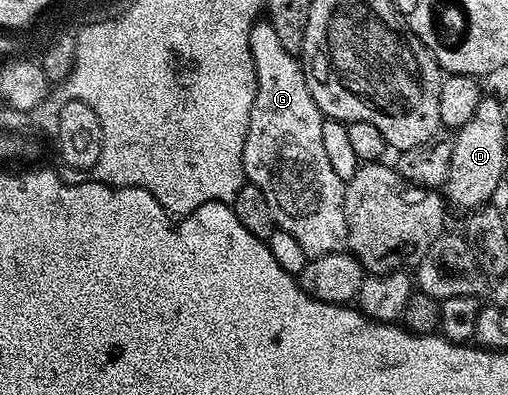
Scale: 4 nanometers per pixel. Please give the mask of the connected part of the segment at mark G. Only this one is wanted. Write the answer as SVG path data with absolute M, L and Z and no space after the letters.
M259 20L250 29L250 51L256 76L256 96L248 120L248 136L244 140L244 172L249 185L260 188L272 208L274 225L288 232L300 243L300 248L310 258L319 258L343 249L346 245L346 221L344 220L344 192L346 187L332 169L324 152L321 108L308 92L302 63L280 45L280 39L269 20Z

